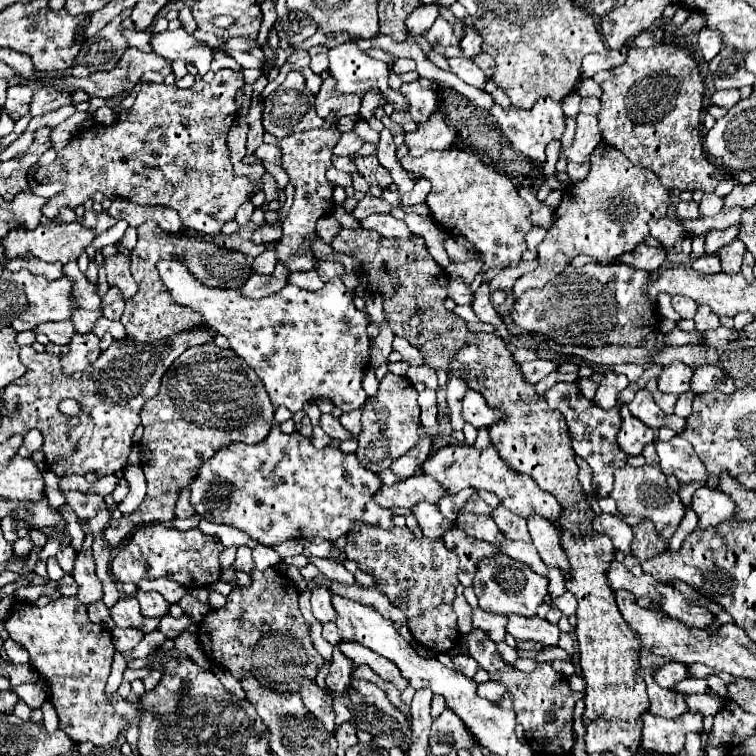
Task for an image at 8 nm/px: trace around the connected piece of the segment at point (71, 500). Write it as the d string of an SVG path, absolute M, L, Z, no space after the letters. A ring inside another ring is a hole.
M68 491L64 495L66 495L68 505L74 509L74 513L80 519L92 519L98 509L106 507L106 503L104 503L104 499L100 495L84 495L80 491Z

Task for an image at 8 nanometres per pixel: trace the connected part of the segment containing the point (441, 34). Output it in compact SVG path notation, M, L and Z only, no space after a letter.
M434 23L432 29L426 33L426 39L432 45L440 45L440 47L458 45L460 43L460 37L464 37L464 31L462 33L456 33L450 23Z

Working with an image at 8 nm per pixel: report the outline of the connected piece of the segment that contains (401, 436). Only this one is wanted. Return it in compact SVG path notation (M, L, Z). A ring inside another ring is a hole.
M386 373L380 381L380 389L376 395L368 397L362 407L362 431L358 435L358 461L374 471L380 473L382 469L390 467L392 459L398 459L402 453L412 449L420 439L420 407L416 401L418 393L414 385L406 377L398 377L394 373Z

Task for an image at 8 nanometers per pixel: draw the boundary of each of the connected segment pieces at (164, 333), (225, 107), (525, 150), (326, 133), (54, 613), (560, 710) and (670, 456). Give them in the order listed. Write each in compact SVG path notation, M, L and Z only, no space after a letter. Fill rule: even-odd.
M146 221L138 227L138 243L130 251L132 261L132 277L138 281L138 293L126 303L122 323L128 331L128 343L150 343L156 339L172 337L172 333L184 333L186 329L196 329L196 325L206 325L204 317L196 313L194 309L176 305L172 301L172 295L164 289L164 283L160 281L156 261L182 261L184 267L190 269L190 273L196 279L202 279L202 285L208 287L220 287L220 289L240 289L244 281L252 275L252 257L226 249L224 245L204 241L202 237L188 237L188 235L172 235L164 233L156 221Z
M220 69L214 79L210 83L206 81L196 81L196 85L192 85L190 89L178 89L176 85L166 85L166 83L142 83L140 87L140 93L136 97L136 103L130 107L130 109L124 109L118 117L118 123L116 125L108 125L108 127L102 127L102 125L94 125L94 127L82 127L76 131L76 135L72 137L72 141L62 149L58 151L58 157L52 165L48 165L48 181L62 181L66 185L66 189L52 197L48 201L48 219L54 219L58 215L58 211L62 207L70 207L70 209L76 209L78 205L84 205L86 199L90 199L96 191L104 193L106 197L112 197L112 195L118 195L118 197L124 197L124 199L130 199L130 201L136 201L140 205L166 205L166 207L172 207L174 211L178 211L184 227L188 231L198 231L200 235L216 235L220 233L222 225L232 221L234 219L234 213L236 209L244 203L244 201L250 201L250 197L256 193L256 191L262 191L262 179L256 179L256 181L250 181L248 177L238 177L234 175L234 169L232 169L232 161L230 161L230 149L226 145L226 137L228 137L228 131L232 127L232 123L236 121L238 117L238 105L236 105L236 95L238 91L244 87L244 77L242 77L242 71L234 71L234 69ZM188 119L190 125L184 125L182 121Z
M542 97L540 101L536 101L534 107L530 111L526 111L526 109L520 109L514 105L510 105L508 109L503 109L499 104L495 104L488 112L496 121L496 125L500 127L500 131L508 137L508 145L512 149L516 149L524 157L532 159L534 163L542 163L546 145L552 139L560 139L564 133L564 113L562 113L560 103L552 101L550 97Z
M334 115L328 117L326 123L318 129L292 133L282 139L267 132L264 134L265 143L275 143L282 147L282 167L294 185L294 205L282 223L284 237L276 245L278 261L286 263L290 271L312 271L316 267L316 257L312 253L312 241L316 239L316 221L330 215L336 209L332 201L334 183L326 179L326 171L332 167L332 149L338 143L340 135L342 133L338 129L338 121L334 121Z
M60 597L42 609L17 602L4 627L12 641L28 649L30 665L48 681L50 701L60 717L60 729L76 743L90 741L104 747L114 743L116 737L128 729L138 717L138 707L116 693L112 699L104 695L114 657L112 635L102 625L92 623L86 609L76 605L76 597Z
M472 631L462 639L468 643L470 657L474 657L478 665L488 671L490 679L502 681L506 685L506 693L496 699L496 705L516 711L516 719L526 729L526 739L530 747L540 755L548 755L550 751L544 751L544 747L554 745L554 749L562 749L562 755L570 755L574 745L574 707L580 699L584 699L584 693L572 691L568 679L562 673L556 673L550 663L538 665L532 673L522 673L508 667L508 663L496 651L496 643L484 631Z
M674 437L666 443L658 441L656 443L656 453L660 457L660 469L664 475L676 475L680 479L682 485L686 483L708 483L708 473L702 465L702 461L696 457L696 451L692 449L692 445L682 439L682 437Z

